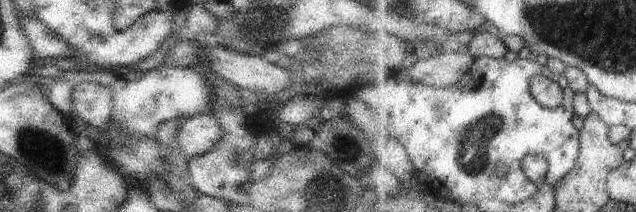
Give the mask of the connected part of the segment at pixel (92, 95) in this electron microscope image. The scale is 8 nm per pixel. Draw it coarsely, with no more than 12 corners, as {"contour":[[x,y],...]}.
{"contour":[[75,84],[72,107],[79,120],[109,131],[112,87]]}

